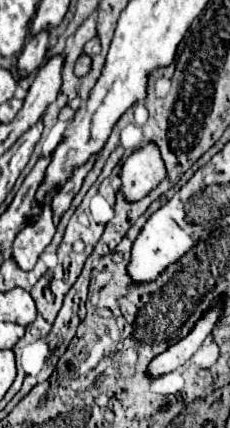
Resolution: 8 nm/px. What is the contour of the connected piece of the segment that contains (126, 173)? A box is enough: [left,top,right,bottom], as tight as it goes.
[121,142,165,202]

